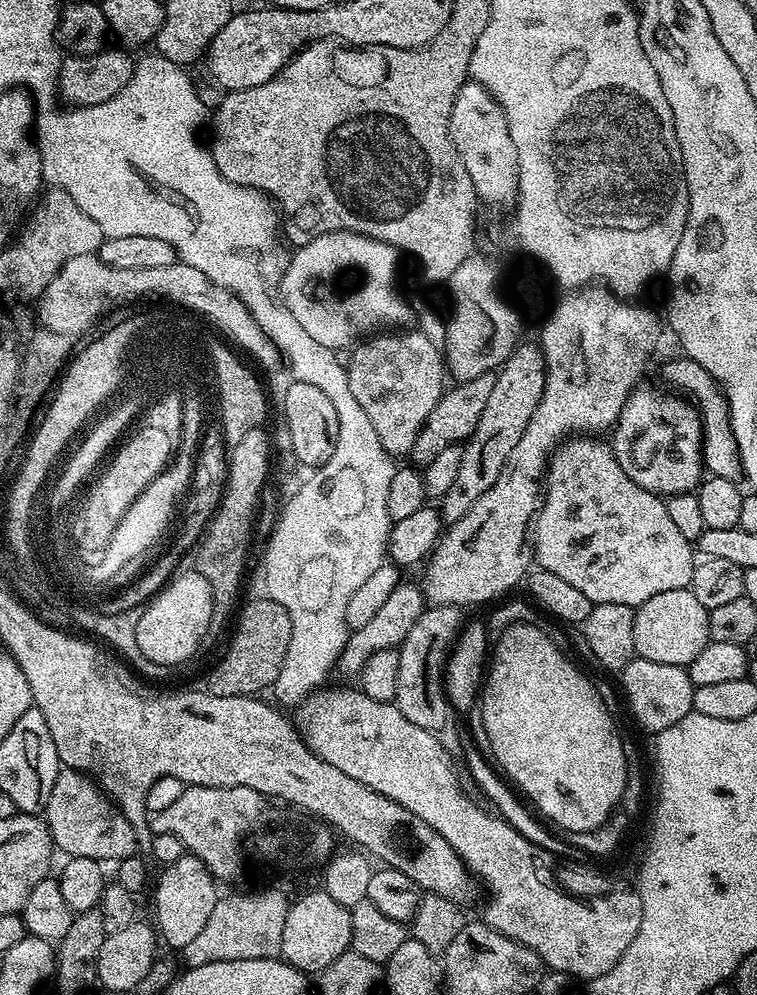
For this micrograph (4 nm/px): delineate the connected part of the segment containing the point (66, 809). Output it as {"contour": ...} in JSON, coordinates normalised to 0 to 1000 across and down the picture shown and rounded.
{"contour":[[[83,771],[58,815],[58,825],[67,836],[70,849],[89,861],[124,862],[133,866],[157,866],[181,857],[178,829],[166,825],[135,792],[115,777]]]}

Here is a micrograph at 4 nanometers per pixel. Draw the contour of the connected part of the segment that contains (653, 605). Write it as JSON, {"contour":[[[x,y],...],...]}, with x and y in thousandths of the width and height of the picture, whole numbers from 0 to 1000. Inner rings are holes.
{"contour":[[[913,590],[864,597],[864,601],[847,607],[839,616],[838,649],[841,660],[847,663],[906,669],[922,661],[922,657],[927,657],[937,645],[937,612],[930,611],[922,601],[917,601]]]}

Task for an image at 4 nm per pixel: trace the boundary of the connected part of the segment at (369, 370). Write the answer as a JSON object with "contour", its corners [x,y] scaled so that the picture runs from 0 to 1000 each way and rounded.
{"contour":[[[554,332],[507,334],[474,345],[458,363],[458,379],[468,400],[498,433],[515,458],[543,455],[568,413],[587,395],[589,368],[583,351]]]}

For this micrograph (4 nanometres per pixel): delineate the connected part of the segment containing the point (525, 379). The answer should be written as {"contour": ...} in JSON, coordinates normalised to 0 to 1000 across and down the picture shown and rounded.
{"contour":[[[688,344],[666,361],[655,374],[653,393],[631,420],[631,428],[626,436],[618,439],[612,447],[610,464],[605,464],[605,476],[600,479],[600,488],[589,492],[579,507],[579,514],[588,524],[596,525],[610,521],[653,484],[658,484],[658,476],[663,476],[663,468],[668,468],[668,460],[674,460],[674,452],[684,448],[684,440],[695,436],[695,428],[716,400],[716,392],[721,388],[721,367],[713,355],[712,345]]]}

